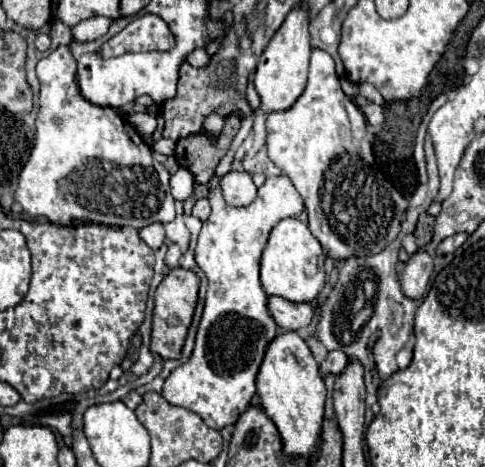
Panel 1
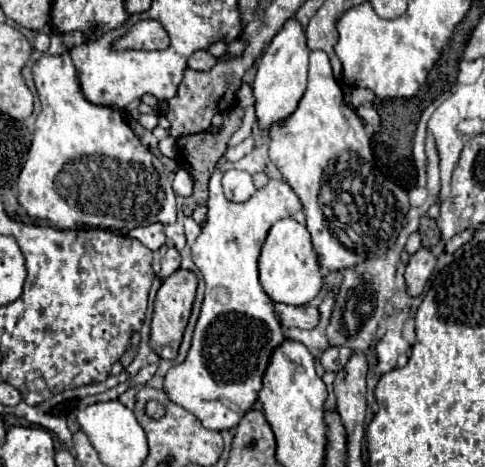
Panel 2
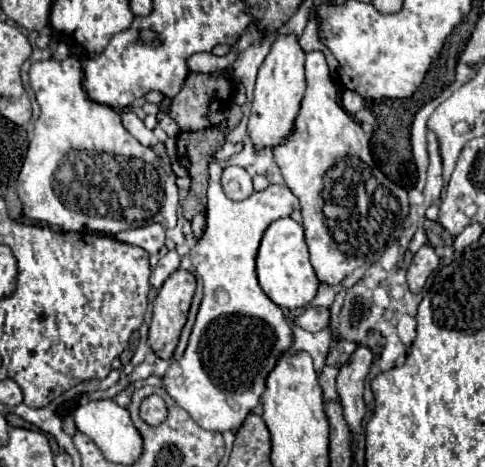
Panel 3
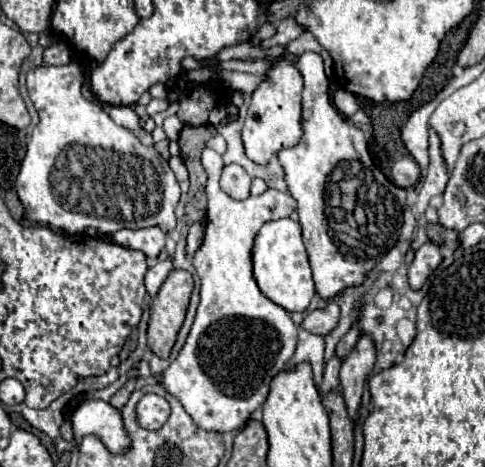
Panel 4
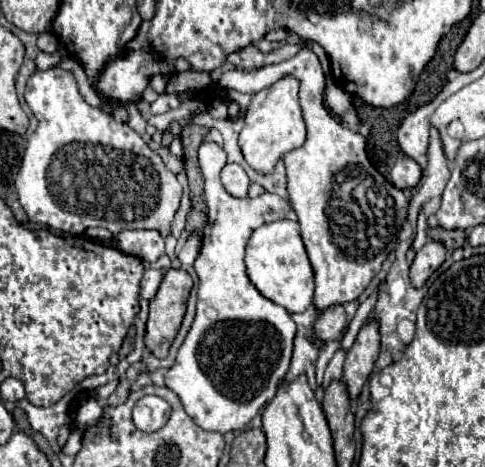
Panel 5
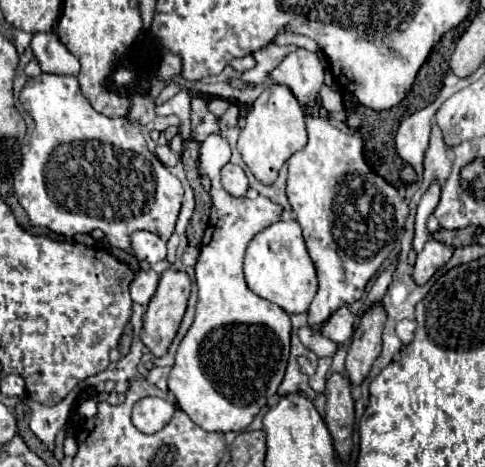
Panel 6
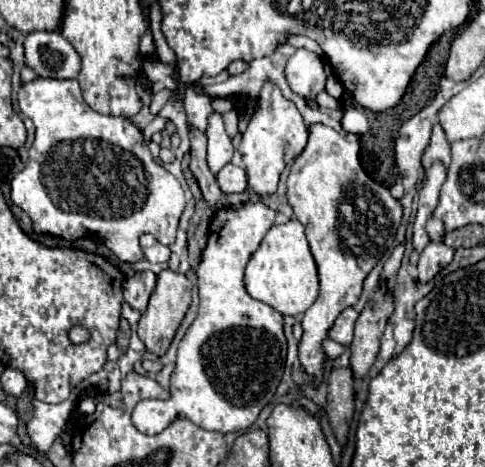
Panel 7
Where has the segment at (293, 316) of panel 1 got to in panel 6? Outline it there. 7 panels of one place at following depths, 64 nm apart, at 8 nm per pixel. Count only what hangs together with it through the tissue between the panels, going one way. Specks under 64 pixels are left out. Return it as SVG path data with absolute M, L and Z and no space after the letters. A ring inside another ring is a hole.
M338 308L320 328L320 334L330 338L332 342L336 342L338 346L340 344L348 344L350 338L352 338L352 324L354 324L356 316L346 308Z

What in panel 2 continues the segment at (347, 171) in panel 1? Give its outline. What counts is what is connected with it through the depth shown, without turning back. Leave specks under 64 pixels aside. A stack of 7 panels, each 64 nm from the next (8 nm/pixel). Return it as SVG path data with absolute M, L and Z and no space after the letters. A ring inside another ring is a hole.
M310 52L310 72L308 88L292 116L270 128L270 160L278 166L286 182L294 188L302 200L306 212L306 226L312 234L314 248L318 252L318 262L326 270L344 270L358 262L364 262L372 252L384 256L388 248L388 238L392 234L392 224L398 214L408 214L408 192L398 188L394 182L384 178L384 174L374 166L374 156L370 148L370 138L364 132L364 124L354 108L344 102L340 84L332 74L330 60L326 52Z

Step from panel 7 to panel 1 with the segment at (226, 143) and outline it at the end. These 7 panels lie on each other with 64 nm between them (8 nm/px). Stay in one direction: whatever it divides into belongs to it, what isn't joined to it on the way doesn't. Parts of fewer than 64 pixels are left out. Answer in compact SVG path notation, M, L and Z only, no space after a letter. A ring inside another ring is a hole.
M286 174L266 178L266 182L258 188L258 198L246 208L228 206L222 196L222 190L218 188L210 190L208 200L212 204L212 212L210 212L210 218L204 222L202 232L198 236L198 244L196 244L196 264L202 268L202 272L206 272L206 278L208 278L206 306L198 326L192 358L186 364L172 370L172 374L164 382L162 396L172 406L180 406L200 414L210 428L222 430L224 426L236 424L238 416L248 408L252 396L256 394L256 374L264 358L266 344L278 332L278 326L272 320L266 306L268 294L264 292L260 284L260 276L258 276L258 262L260 262L262 250L266 246L270 230L282 218L298 216L300 212L304 212L304 202Z

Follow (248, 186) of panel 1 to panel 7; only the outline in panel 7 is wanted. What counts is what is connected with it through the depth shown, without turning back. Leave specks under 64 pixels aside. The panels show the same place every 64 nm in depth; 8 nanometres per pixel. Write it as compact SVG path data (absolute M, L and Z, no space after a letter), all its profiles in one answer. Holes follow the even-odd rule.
M226 164L218 176L216 176L218 184L220 184L220 190L224 194L240 194L248 188L248 178L246 178L246 172L244 168L240 166L234 166L234 164Z

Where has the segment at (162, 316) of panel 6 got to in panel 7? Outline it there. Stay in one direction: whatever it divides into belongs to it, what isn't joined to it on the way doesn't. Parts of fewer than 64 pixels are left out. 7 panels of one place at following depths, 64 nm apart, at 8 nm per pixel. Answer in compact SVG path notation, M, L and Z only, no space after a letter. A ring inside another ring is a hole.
M162 270L158 274L156 290L150 296L150 304L138 324L138 338L144 342L148 352L152 352L156 356L164 356L164 352L168 350L168 346L170 346L170 342L172 342L172 338L190 306L190 290L192 290L192 282L184 274L174 272L174 270Z

